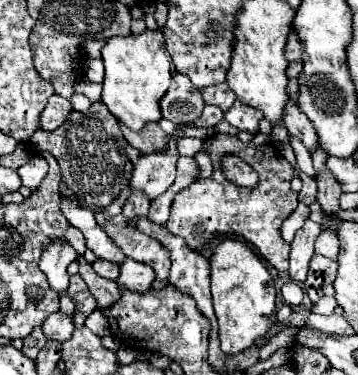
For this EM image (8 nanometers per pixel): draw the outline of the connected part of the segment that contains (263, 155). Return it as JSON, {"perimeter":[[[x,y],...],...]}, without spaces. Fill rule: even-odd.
{"perimeter":[[[217,134],[211,136],[209,140],[205,140],[205,150],[211,154],[213,160],[213,174],[209,178],[197,180],[195,184],[191,184],[191,188],[185,188],[183,192],[179,192],[171,204],[171,216],[167,220],[167,230],[175,236],[181,236],[193,250],[203,250],[205,244],[211,240],[213,234],[235,234],[241,236],[243,240],[251,242],[257,246],[257,250],[261,252],[261,256],[279,272],[285,272],[289,268],[289,244],[281,238],[281,224],[283,220],[297,208],[299,200],[297,200],[297,192],[291,190],[291,166],[287,164],[287,160],[281,156],[281,152],[277,150],[277,146],[273,142],[265,142],[265,146],[253,146],[253,144],[243,144],[237,136],[229,136],[229,134]],[[225,156],[239,156],[243,158],[247,164],[261,164],[261,186],[255,188],[241,188],[235,186],[233,182],[229,182],[223,176],[221,170],[221,160]]]}

